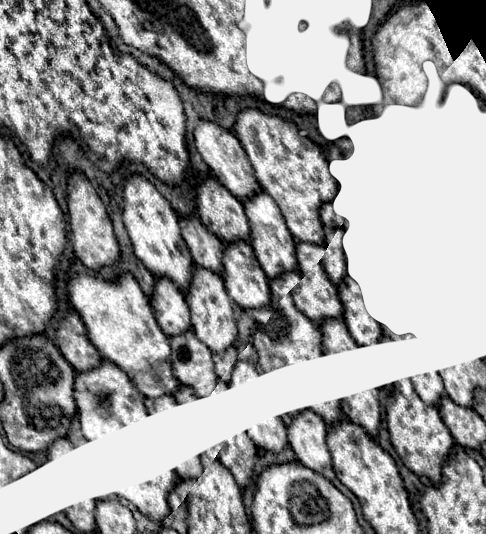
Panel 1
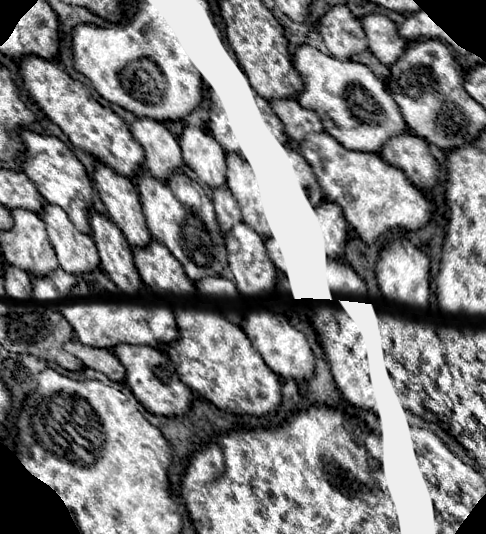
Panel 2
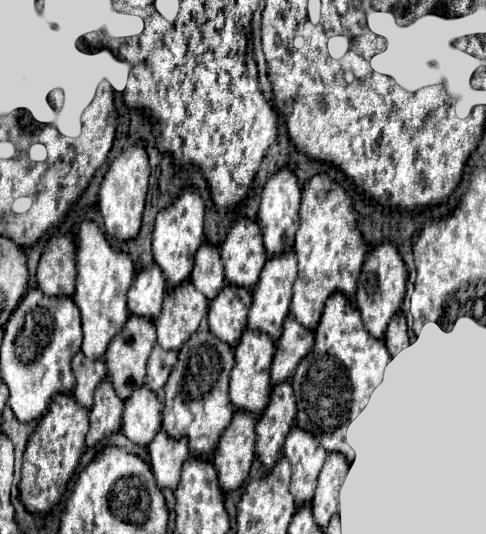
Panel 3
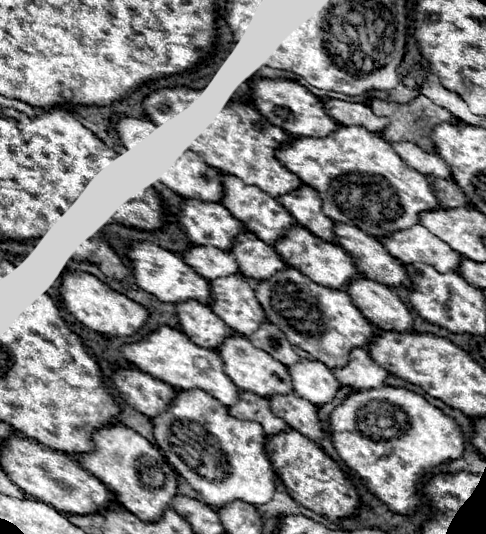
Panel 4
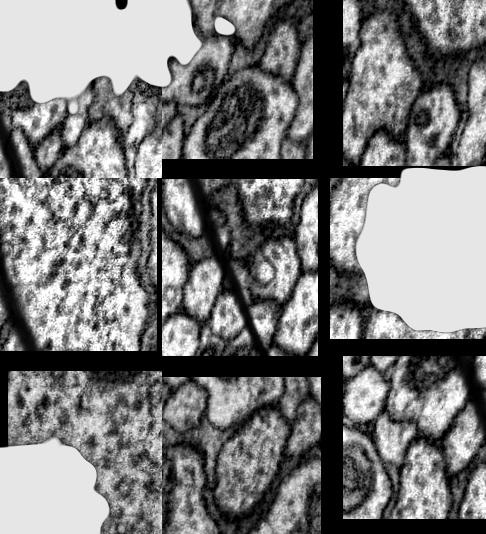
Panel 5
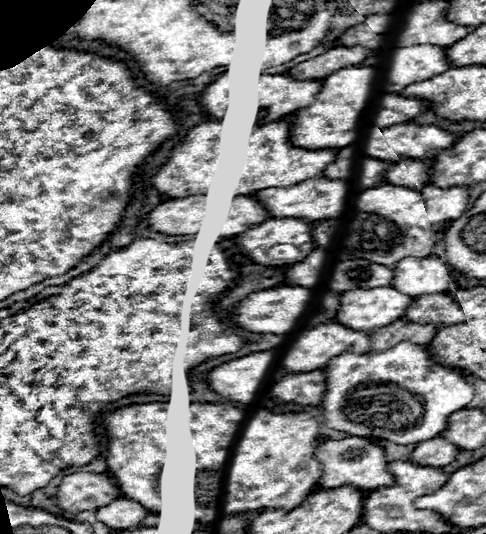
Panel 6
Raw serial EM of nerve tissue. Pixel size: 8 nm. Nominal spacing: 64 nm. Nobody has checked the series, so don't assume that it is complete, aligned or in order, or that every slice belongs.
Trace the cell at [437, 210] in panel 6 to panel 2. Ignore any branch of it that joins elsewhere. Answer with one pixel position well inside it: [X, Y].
[161, 151]

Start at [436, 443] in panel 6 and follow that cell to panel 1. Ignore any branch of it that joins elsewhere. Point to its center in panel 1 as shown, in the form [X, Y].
[81, 508]

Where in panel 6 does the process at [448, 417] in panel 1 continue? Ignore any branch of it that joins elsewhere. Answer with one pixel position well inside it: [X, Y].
[484, 44]

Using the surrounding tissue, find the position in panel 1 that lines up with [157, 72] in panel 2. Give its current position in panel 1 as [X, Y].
[291, 510]

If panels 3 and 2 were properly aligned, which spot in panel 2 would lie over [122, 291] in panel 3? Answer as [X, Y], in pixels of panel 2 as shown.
[345, 202]

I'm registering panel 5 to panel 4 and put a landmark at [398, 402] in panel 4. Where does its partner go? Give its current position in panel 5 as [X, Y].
[374, 484]

